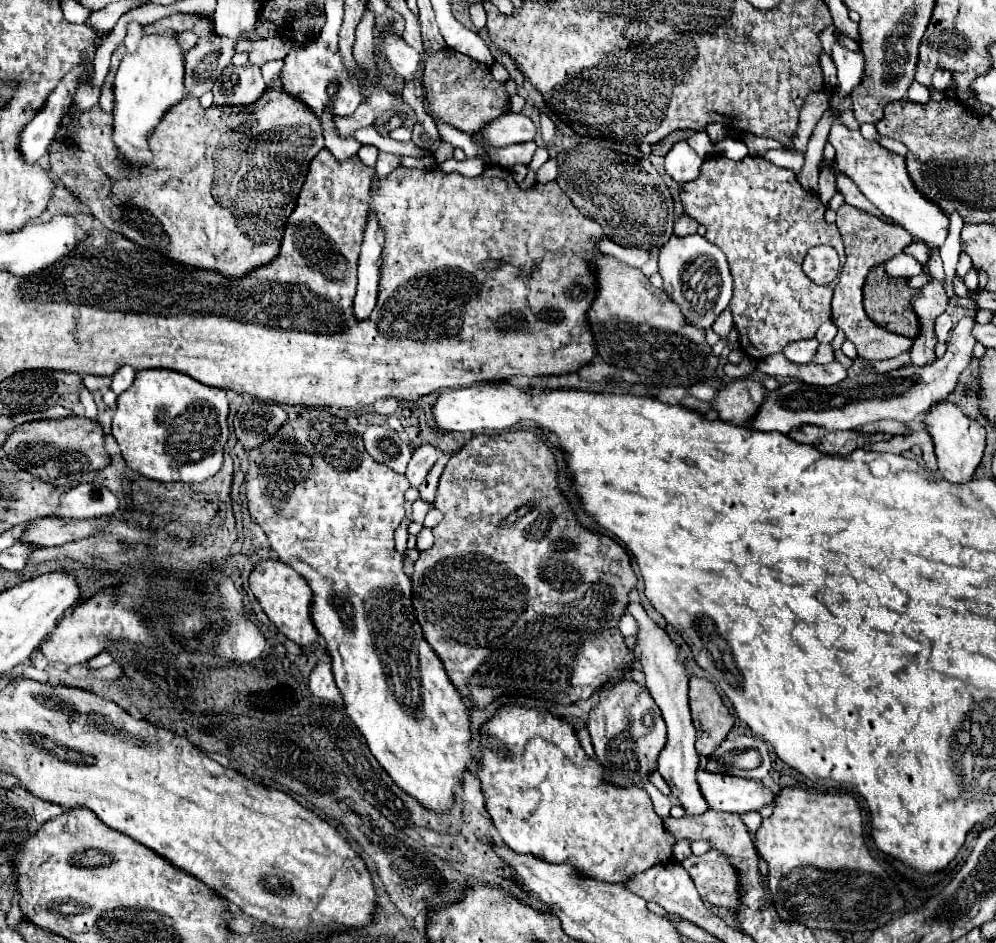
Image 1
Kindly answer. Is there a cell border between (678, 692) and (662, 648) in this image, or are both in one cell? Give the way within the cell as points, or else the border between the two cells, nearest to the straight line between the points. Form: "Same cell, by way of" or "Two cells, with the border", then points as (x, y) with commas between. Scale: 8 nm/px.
Same cell, by way of (674, 694)

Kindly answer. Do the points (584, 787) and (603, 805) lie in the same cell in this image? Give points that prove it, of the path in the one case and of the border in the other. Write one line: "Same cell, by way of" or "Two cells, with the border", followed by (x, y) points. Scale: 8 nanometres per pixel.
Same cell, by way of (593, 798)

